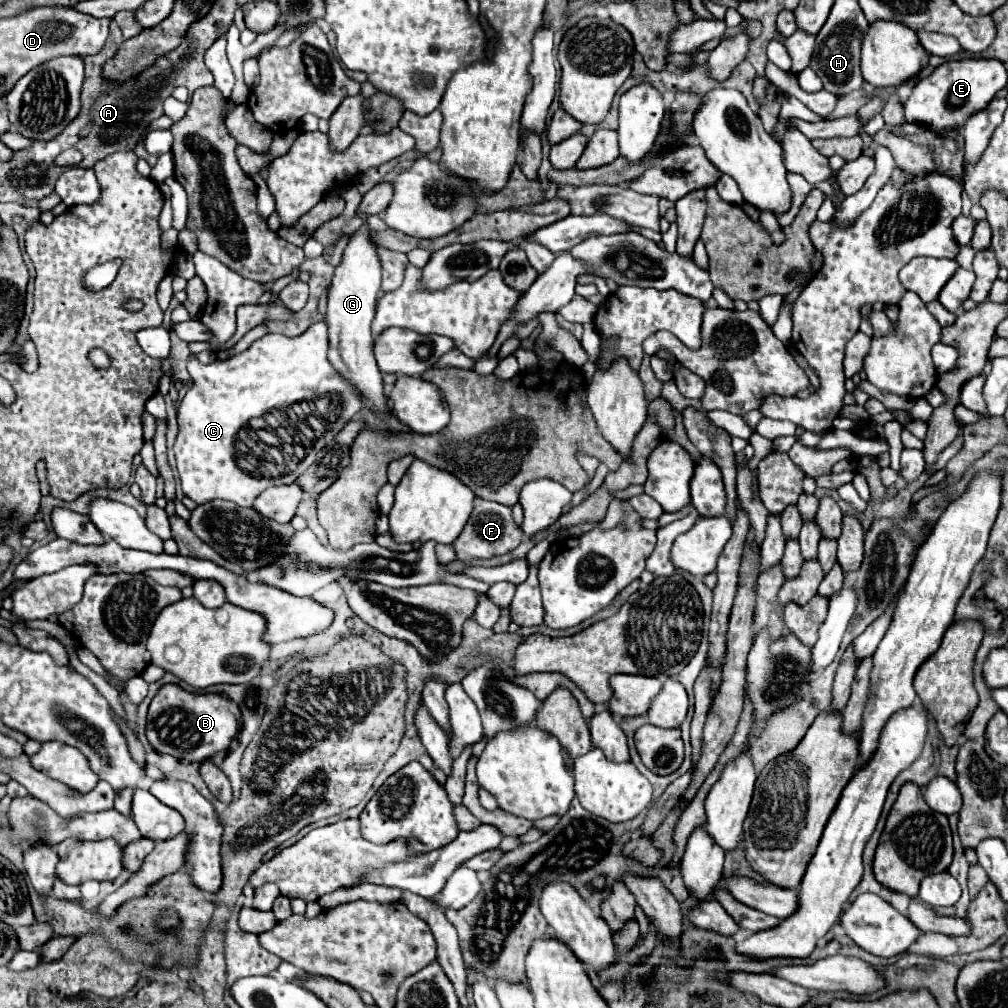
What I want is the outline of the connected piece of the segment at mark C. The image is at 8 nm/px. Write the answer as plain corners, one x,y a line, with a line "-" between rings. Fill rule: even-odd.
318,322
296,338
288,338
282,334
266,334
256,340
246,352
232,356
224,362
212,362
202,366
196,356
190,356
188,370
190,374
196,374
196,382
180,404
180,432
174,442
176,466
182,490
188,498
192,498
196,504
206,504
218,498
250,508
260,492
270,486
292,484
316,460
318,450
330,444
336,432
346,422
350,422
354,414
358,414
358,410
362,408
360,394
336,374
336,370
326,358
326,352
328,326
326,322
-
318,398
328,400
324,412
310,410
308,416
304,414
304,420
292,420
292,410
296,402
314,402

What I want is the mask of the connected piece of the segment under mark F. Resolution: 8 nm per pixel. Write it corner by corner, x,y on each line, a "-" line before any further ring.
476,498
470,520
468,520
466,528
462,530
462,534
454,542
454,550
456,550
456,558
460,562
468,562
472,558
486,560
486,558
502,556
502,554
514,550
520,544
520,540
522,540
522,530
512,520
512,508

